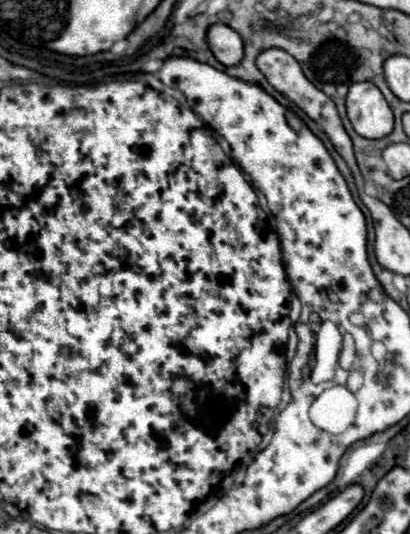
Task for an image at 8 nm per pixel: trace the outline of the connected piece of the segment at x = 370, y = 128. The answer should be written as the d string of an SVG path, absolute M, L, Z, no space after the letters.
M355 82L349 86L347 116L363 138L385 138L393 130L393 112L373 82Z

